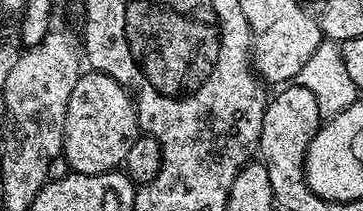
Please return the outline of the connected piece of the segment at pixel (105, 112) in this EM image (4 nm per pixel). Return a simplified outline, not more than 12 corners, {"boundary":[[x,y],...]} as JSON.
{"boundary":[[83,73],[62,155],[76,175],[126,164],[141,134],[124,84]]}

